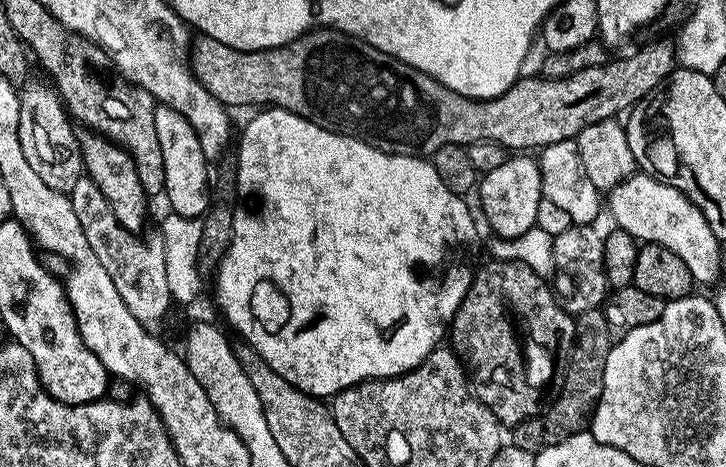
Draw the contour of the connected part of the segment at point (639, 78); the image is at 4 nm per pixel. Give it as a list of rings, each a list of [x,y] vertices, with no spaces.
[[[323,26],[305,32],[286,46],[253,52],[234,50],[234,46],[226,46],[209,36],[200,36],[190,49],[190,63],[198,82],[202,82],[202,86],[206,86],[206,90],[210,90],[210,94],[214,94],[214,98],[218,98],[222,105],[233,109],[244,108],[247,104],[285,108],[287,112],[329,128],[331,132],[353,136],[383,152],[393,152],[399,156],[417,155],[421,158],[431,157],[432,153],[447,144],[467,146],[479,140],[498,142],[509,150],[539,150],[554,142],[575,140],[582,130],[586,130],[586,126],[619,117],[645,98],[651,97],[672,75],[678,64],[673,41],[656,40],[625,60],[612,58],[602,66],[581,70],[570,78],[557,80],[549,80],[540,74],[525,75],[501,96],[475,100],[442,86],[442,82],[430,78],[430,74],[414,70],[414,66],[370,46],[370,42],[362,42],[337,28]]]

